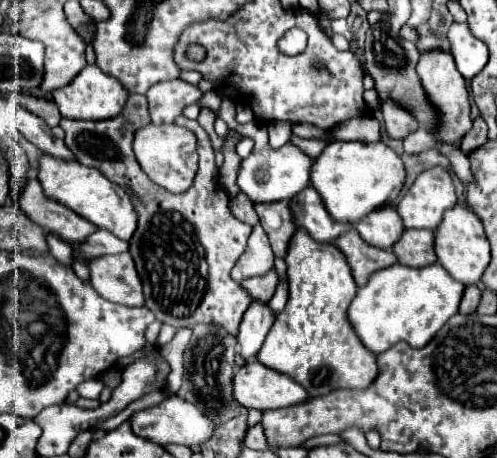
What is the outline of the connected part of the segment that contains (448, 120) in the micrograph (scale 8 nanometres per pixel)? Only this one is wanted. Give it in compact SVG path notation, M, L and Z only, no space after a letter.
M430 49L426 53L420 53L418 73L422 77L422 87L426 89L430 101L440 111L440 127L438 127L438 131L434 129L434 135L444 143L454 143L456 139L464 137L464 133L468 133L472 127L470 97L468 97L466 81L462 79L462 75L458 75L458 71L454 67L454 57L450 55L450 51Z

